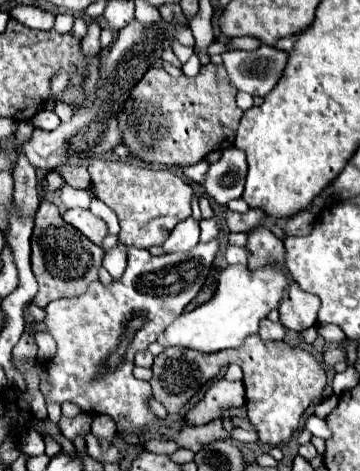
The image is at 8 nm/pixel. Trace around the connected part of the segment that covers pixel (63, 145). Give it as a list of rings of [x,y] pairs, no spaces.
[[[134,20],[124,30],[120,30],[114,46],[102,58],[102,82],[90,96],[90,100],[80,110],[76,110],[68,122],[62,122],[56,130],[34,130],[32,138],[22,146],[22,152],[28,156],[32,166],[42,170],[54,170],[62,160],[68,160],[68,164],[60,164],[56,170],[64,176],[66,184],[76,189],[87,189],[91,184],[87,168],[83,167],[82,174],[74,174],[74,170],[78,168],[72,166],[88,164],[92,156],[110,152],[122,144],[118,116],[124,112],[124,102],[130,98],[130,92],[140,78],[138,74],[142,72],[144,76],[148,68],[158,66],[162,62],[160,54],[164,52],[164,48],[170,46],[172,38],[176,38],[184,46],[194,46],[194,36],[190,28],[180,28],[174,24],[168,24],[168,30],[144,30],[144,26],[140,26]]]

